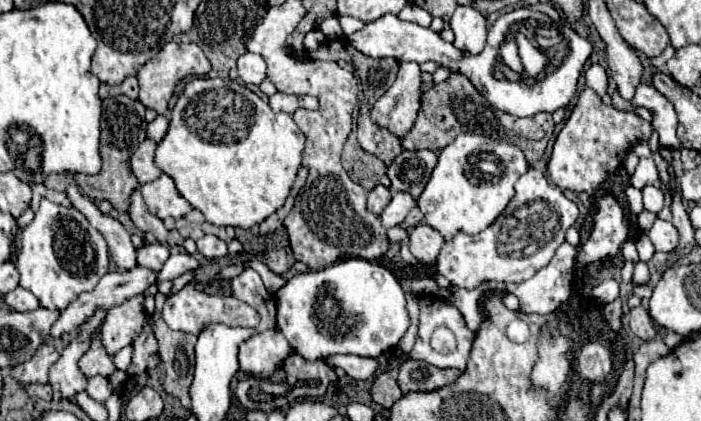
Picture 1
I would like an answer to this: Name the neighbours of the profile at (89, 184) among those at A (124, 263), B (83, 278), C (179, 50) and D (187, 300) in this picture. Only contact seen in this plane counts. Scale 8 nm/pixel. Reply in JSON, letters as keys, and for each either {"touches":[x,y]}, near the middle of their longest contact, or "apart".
{"A":{"touches":[82,192]},"B":"apart","C":{"touches":[142,103]},"D":"apart"}

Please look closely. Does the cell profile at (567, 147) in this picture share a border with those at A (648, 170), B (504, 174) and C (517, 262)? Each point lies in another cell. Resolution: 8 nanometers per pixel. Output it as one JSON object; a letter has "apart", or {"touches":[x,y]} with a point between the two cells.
{"A":{"touches":[637,142]},"B":"apart","C":{"touches":[554,183]}}

